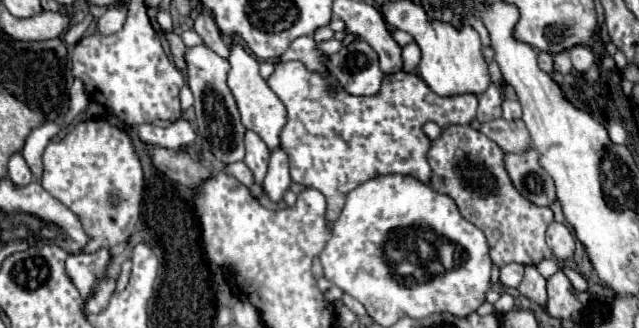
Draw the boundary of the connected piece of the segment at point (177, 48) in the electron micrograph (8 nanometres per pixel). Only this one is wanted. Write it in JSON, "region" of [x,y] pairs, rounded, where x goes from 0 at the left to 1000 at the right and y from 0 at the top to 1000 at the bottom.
{"region":[[[272,98],[260,104],[260,122],[266,128],[266,152],[269,152],[269,171],[272,171],[272,195],[279,201],[282,220],[291,220],[291,183],[288,183],[288,165],[291,165],[291,140],[285,128],[285,116]]]}

